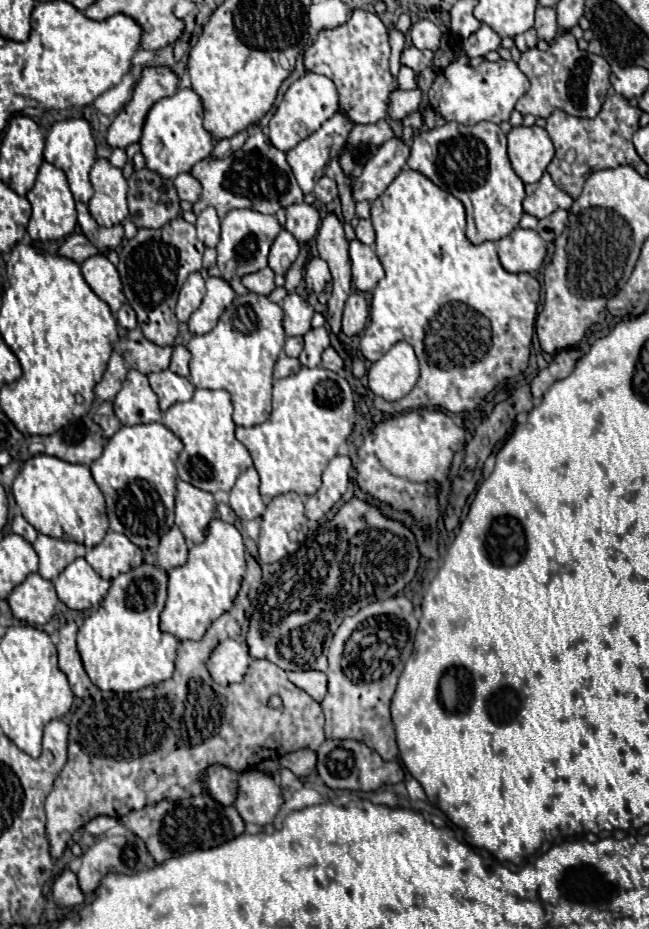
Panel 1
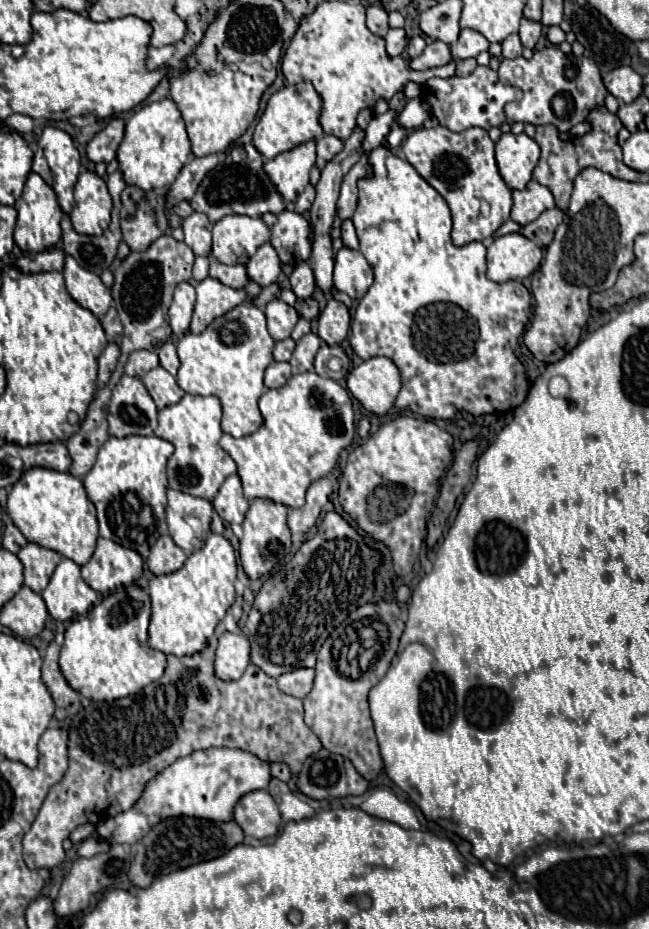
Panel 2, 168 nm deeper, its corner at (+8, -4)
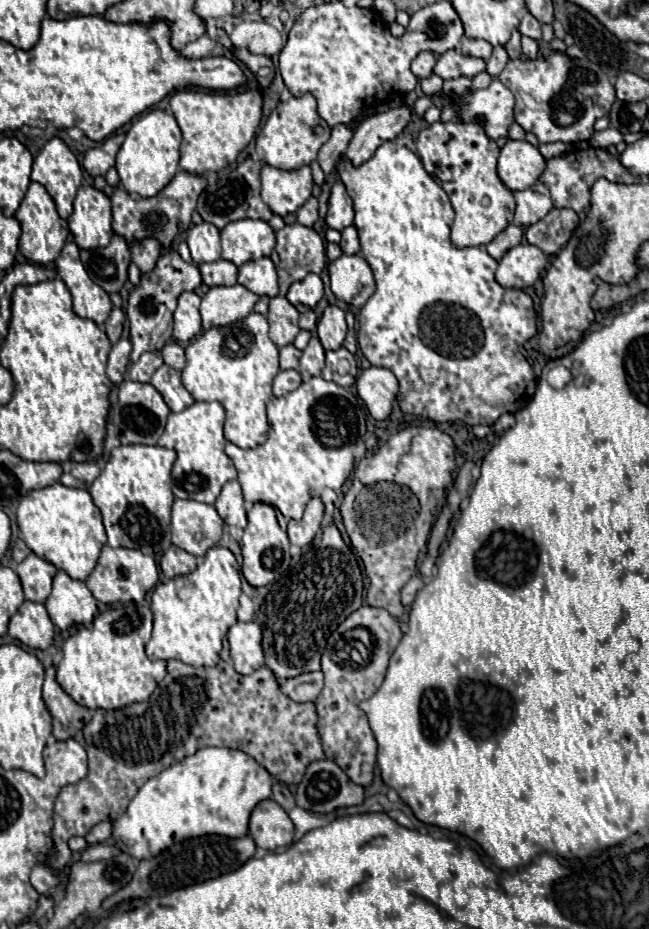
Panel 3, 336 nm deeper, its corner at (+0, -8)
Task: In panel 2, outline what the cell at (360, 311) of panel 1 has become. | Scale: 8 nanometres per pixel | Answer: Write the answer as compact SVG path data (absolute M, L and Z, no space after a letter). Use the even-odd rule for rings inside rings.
M328 300L326 308L320 312L320 320L318 320L318 336L334 346L340 344L350 330L350 312L346 308L346 304L338 302L338 300Z

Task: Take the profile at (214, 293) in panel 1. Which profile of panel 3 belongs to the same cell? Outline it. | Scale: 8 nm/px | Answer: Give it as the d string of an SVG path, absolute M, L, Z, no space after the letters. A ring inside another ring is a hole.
M240 284L210 288L200 306L202 328L208 330L214 326L226 326L236 320L244 320L254 310L258 298L258 294Z

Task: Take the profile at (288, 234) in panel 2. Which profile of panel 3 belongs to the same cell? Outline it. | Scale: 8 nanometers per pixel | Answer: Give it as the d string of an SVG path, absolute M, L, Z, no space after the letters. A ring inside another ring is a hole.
M290 224L276 232L276 254L272 254L270 258L278 272L278 294L284 296L292 282L302 280L310 272L320 274L324 270L324 240L314 228Z

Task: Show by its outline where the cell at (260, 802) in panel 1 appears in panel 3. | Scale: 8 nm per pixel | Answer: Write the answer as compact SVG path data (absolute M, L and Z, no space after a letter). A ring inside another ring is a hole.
M268 798L260 802L250 816L250 836L260 848L284 848L294 840L294 824L284 808Z

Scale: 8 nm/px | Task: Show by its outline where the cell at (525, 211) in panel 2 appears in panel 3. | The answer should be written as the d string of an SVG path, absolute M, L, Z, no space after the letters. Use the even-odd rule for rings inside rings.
M536 182L528 190L514 192L514 200L516 200L516 212L514 212L516 226L530 226L542 220L554 208L550 192L542 182Z

